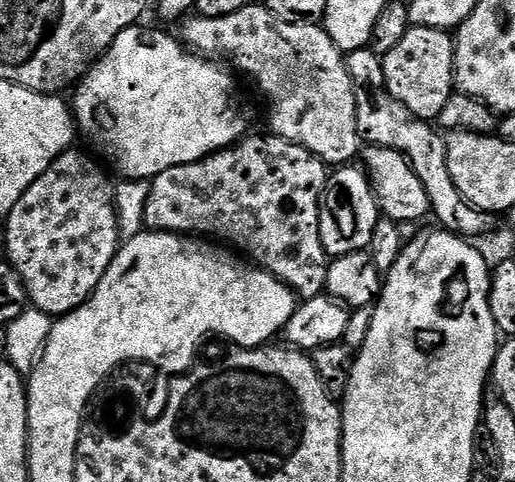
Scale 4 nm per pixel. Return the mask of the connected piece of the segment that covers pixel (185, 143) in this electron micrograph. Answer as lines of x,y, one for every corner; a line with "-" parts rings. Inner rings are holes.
142,24
130,25
113,43
108,47
107,52
92,65
91,70
82,81
78,82
75,93
75,105
73,101
73,121
78,132
83,133
108,157
115,161
117,168
123,172
124,178
132,181
150,181
152,177
161,175
161,171
169,171
169,167
174,165
184,165
199,161
203,157
210,157
212,153
219,152
220,149
227,149
234,145
236,141
244,136
243,121
239,118
239,113
235,110
235,105
231,102
231,96
235,93
235,81
231,78
230,68
222,69
220,62
215,59
208,59
190,49
183,44
182,40
170,37
167,33
162,33
159,29
142,29

